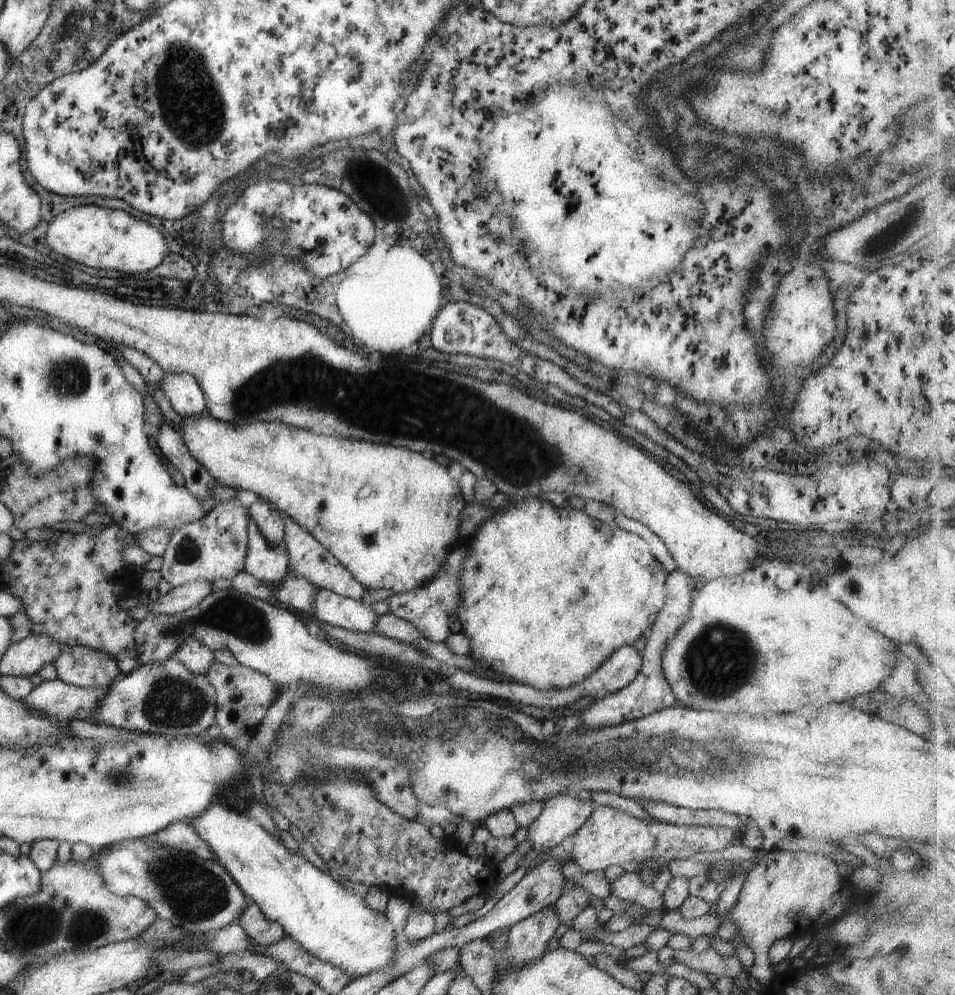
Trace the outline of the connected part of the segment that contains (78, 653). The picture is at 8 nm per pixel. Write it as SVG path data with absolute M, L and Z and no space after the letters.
M81 645L63 647L52 666L61 682L83 688L108 685L121 673L111 655Z

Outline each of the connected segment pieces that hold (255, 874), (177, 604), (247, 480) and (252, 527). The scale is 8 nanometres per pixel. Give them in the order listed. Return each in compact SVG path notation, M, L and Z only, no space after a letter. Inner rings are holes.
M211 802L199 816L191 818L189 824L195 828L197 836L207 842L217 862L231 874L235 884L257 904L266 920L279 924L283 935L292 938L306 953L315 956L322 963L340 968L351 979L358 979L373 971L383 971L391 965L399 936L393 935L393 927L385 913L371 910L363 897L353 889L348 889L332 876L317 869L299 852L289 851L269 834L257 819L251 819L248 815L243 816L221 802Z
M194 580L173 587L164 596L159 595L155 602L150 602L148 608L154 613L170 615L195 606L202 601L211 590L211 583L202 580Z
M207 413L195 416L184 417L184 423L177 427L183 444L188 448L191 456L203 466L204 470L212 476L214 481L235 490L251 490L253 494L261 499L265 499L279 510L285 517L293 519L299 528L308 532L323 548L326 548L343 568L351 576L359 581L366 589L368 588L389 588L394 593L404 593L425 584L434 578L436 570L447 555L447 546L455 542L455 530L459 524L459 512L466 502L461 497L457 481L447 475L446 465L443 460L436 459L427 454L416 453L403 447L394 447L381 443L367 443L349 438L341 438L330 433L298 429L279 422L265 423L257 421L234 427L233 425L222 423L219 419L211 418Z
M251 517L248 518L246 529L248 537L244 571L262 583L271 584L283 579L288 572L288 554L284 544L277 543L271 548Z

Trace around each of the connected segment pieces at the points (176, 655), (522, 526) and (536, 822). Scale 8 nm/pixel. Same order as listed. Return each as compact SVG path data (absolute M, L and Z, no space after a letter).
M187 637L170 654L174 661L182 662L191 672L204 675L207 666L214 660L212 651L195 637Z
M538 497L515 499L515 503L509 505L509 508L494 509L491 516L476 528L461 562L461 576L459 576L461 586L458 588L460 599L456 608L456 619L460 624L460 632L469 638L468 655L472 660L478 661L485 669L490 669L506 681L527 685L538 691L552 688L566 689L581 682L603 664L614 650L623 645L631 645L637 638L645 635L665 602L667 572L652 555L648 542L635 533L595 520L587 516L582 509L554 507L549 501Z
M572 794L553 795L543 801L541 812L529 824L526 839L532 844L532 849L551 848L556 844L567 843L570 836L587 820L591 814L592 804L583 802Z

